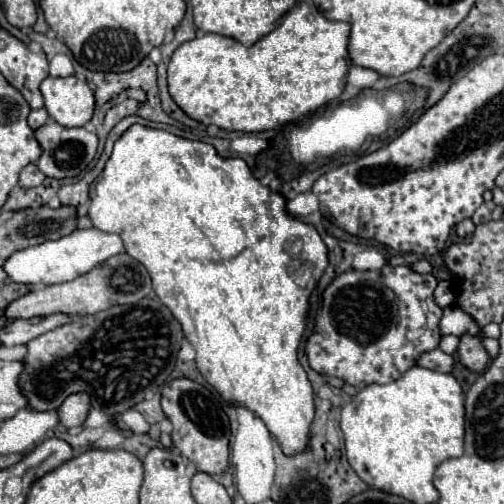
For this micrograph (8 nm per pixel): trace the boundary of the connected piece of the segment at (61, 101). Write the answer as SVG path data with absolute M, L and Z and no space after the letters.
M48 76L40 84L44 98L44 108L50 118L64 128L84 126L94 112L94 92L88 82L78 80L76 76L52 78Z

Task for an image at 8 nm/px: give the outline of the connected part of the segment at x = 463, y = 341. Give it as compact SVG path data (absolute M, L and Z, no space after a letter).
M470 334L460 336L458 354L460 354L460 362L472 372L482 372L488 366L488 354L486 348L482 346L480 336L470 336Z

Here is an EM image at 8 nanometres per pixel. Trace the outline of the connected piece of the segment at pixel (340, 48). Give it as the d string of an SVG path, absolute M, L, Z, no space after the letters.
M300 2L276 30L250 48L220 34L204 34L178 46L168 64L168 90L174 102L202 124L238 132L280 128L342 94L348 42L348 22L330 22L314 4Z

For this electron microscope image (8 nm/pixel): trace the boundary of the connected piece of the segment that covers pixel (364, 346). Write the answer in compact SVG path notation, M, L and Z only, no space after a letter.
M386 264L376 272L348 270L332 280L324 290L324 310L318 316L316 330L306 342L306 356L310 366L328 376L338 376L346 384L366 388L368 384L386 384L402 378L410 370L420 354L438 348L442 338L438 322L442 318L442 308L434 302L434 288L438 280L432 274L418 274L410 266L390 266Z

